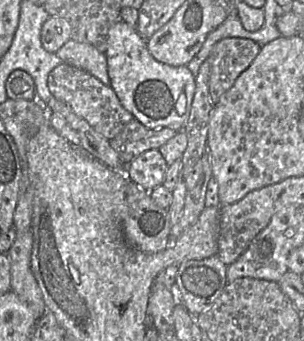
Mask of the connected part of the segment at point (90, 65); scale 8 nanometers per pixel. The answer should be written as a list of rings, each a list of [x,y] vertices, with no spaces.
[[[69,39],[57,52],[63,63],[82,69],[104,84],[109,84],[107,59],[97,47]]]

